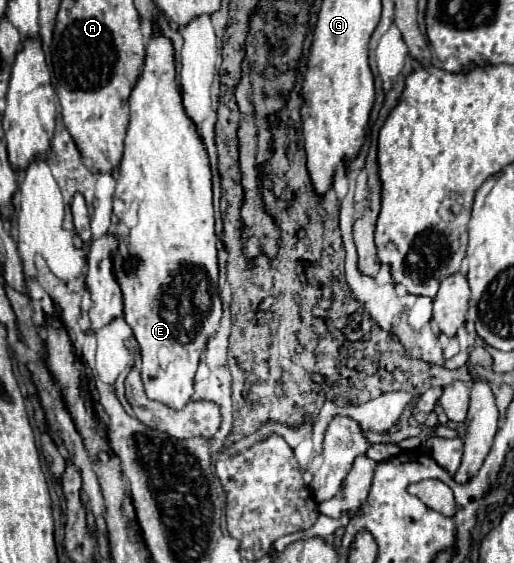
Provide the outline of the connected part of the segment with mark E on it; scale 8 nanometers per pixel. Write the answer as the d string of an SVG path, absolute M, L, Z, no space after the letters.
M158 28L152 32L148 46L146 46L146 60L142 66L142 72L138 76L138 82L130 94L130 124L128 124L128 134L124 140L124 154L118 166L118 184L116 184L116 194L114 194L114 214L112 214L112 224L108 232L116 234L120 240L118 252L114 252L114 272L118 278L118 284L122 286L122 296L124 296L124 318L130 324L134 338L142 350L142 382L144 390L150 400L158 400L164 406L172 410L182 410L188 402L192 402L194 394L194 376L196 368L202 356L202 350L206 342L218 332L220 318L222 318L222 300L218 294L218 260L216 260L216 234L214 234L214 210L212 210L212 172L210 172L210 160L208 152L204 148L202 138L198 136L196 124L188 118L182 96L176 84L176 64L174 64L174 46L168 36L164 36Z

